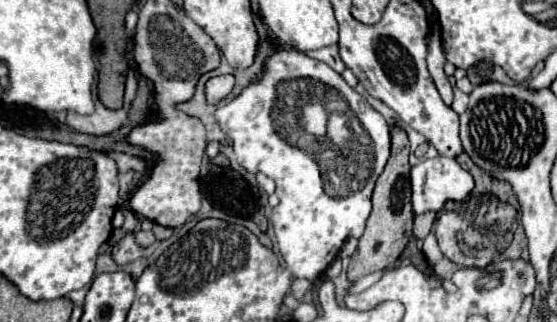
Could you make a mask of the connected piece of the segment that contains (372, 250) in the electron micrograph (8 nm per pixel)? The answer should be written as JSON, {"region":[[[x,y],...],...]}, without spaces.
{"region":[[[392,125],[390,141],[392,141],[390,159],[388,159],[382,175],[376,181],[376,189],[372,195],[372,213],[368,217],[366,231],[360,237],[358,249],[352,255],[350,265],[348,265],[350,281],[356,281],[362,275],[368,275],[372,271],[380,271],[380,269],[388,267],[394,259],[400,257],[400,253],[404,251],[404,247],[412,235],[414,213],[412,213],[412,205],[410,205],[410,163],[408,163],[410,141],[408,141],[406,131],[398,125]]]}

